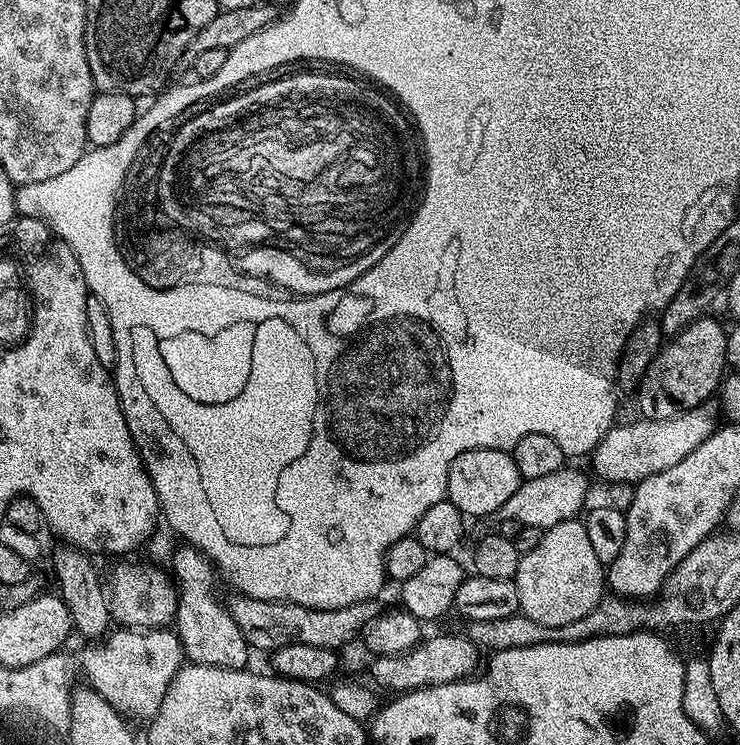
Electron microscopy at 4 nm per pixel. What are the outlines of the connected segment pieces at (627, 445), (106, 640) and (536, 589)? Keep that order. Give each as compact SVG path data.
M705 402L694 406L694 410L686 410L682 414L674 414L674 418L665 420L646 420L636 418L633 424L617 423L598 442L598 446L590 453L591 471L608 484L631 484L650 478L654 474L662 474L662 470L670 470L670 466L682 462L686 454L702 446L710 434L718 427L716 421L718 408L715 403Z
M120 626L115 630L81 650L80 672L88 679L85 680L87 687L102 694L102 698L106 698L106 702L110 702L121 716L133 721L151 721L158 714L158 706L162 706L162 698L166 698L170 682L186 663L180 639L168 628Z
M580 518L558 522L558 526L544 529L542 542L538 542L534 550L521 555L514 579L518 590L520 612L526 618L547 628L566 626L566 622L575 622L577 618L583 618L585 614L590 614L590 610L594 610L594 606L598 606L598 602L606 595L605 565L600 563L598 554L594 554L594 546L590 543L586 526Z

